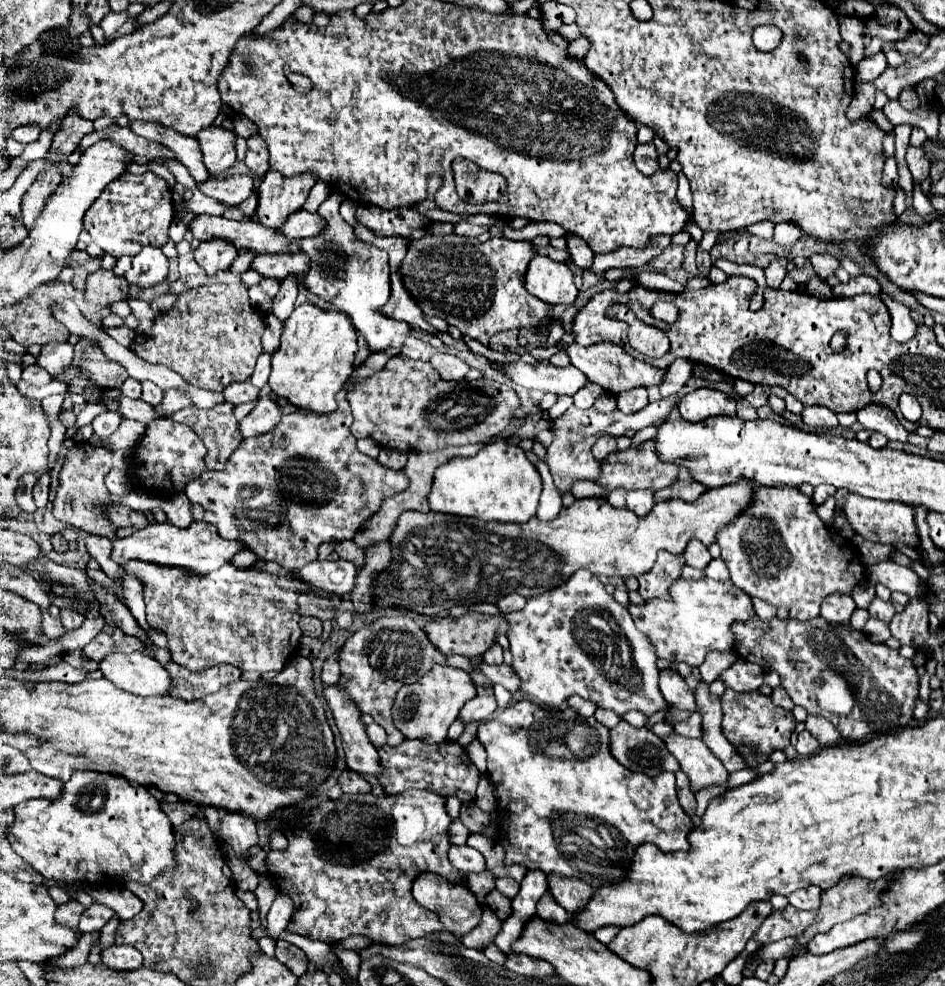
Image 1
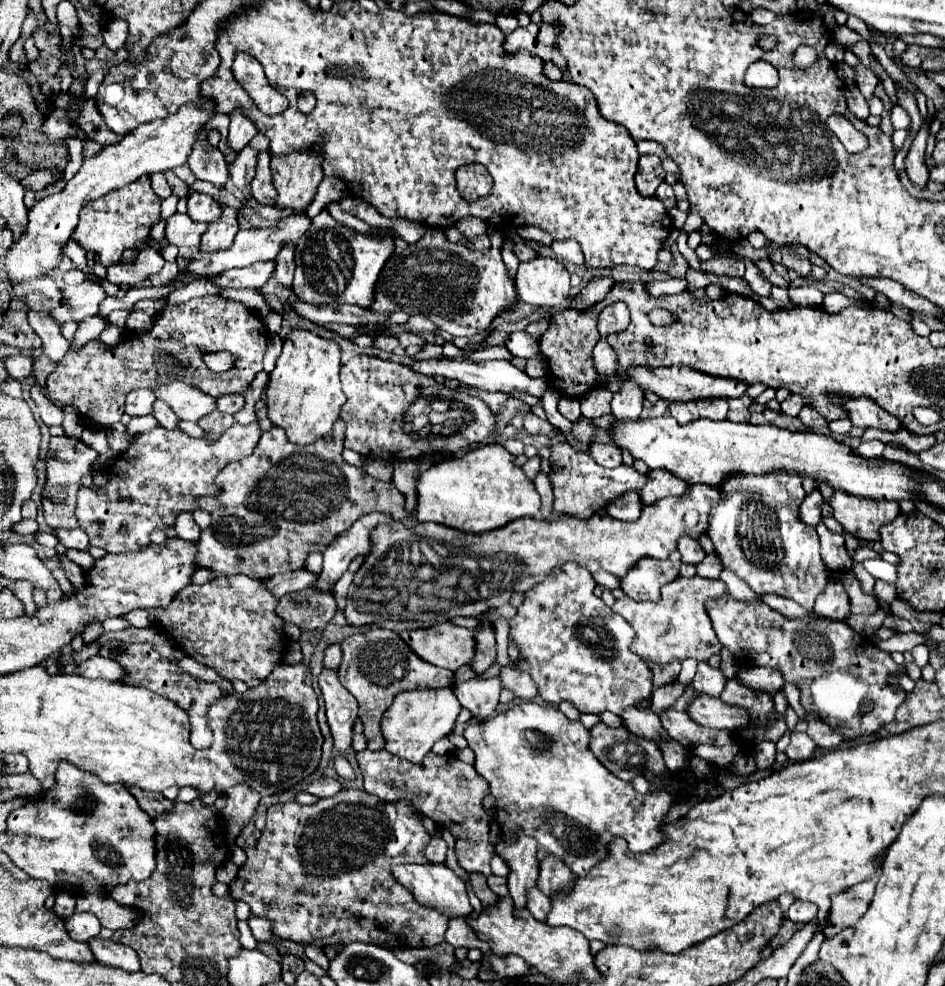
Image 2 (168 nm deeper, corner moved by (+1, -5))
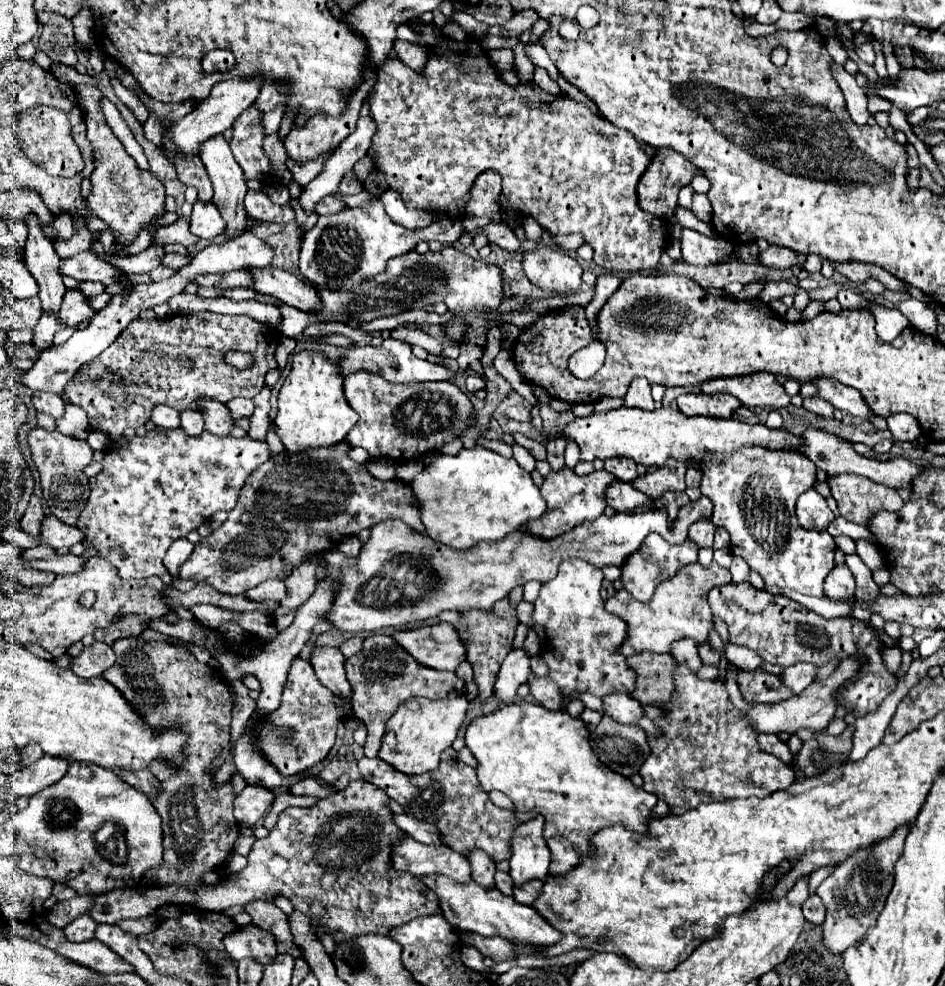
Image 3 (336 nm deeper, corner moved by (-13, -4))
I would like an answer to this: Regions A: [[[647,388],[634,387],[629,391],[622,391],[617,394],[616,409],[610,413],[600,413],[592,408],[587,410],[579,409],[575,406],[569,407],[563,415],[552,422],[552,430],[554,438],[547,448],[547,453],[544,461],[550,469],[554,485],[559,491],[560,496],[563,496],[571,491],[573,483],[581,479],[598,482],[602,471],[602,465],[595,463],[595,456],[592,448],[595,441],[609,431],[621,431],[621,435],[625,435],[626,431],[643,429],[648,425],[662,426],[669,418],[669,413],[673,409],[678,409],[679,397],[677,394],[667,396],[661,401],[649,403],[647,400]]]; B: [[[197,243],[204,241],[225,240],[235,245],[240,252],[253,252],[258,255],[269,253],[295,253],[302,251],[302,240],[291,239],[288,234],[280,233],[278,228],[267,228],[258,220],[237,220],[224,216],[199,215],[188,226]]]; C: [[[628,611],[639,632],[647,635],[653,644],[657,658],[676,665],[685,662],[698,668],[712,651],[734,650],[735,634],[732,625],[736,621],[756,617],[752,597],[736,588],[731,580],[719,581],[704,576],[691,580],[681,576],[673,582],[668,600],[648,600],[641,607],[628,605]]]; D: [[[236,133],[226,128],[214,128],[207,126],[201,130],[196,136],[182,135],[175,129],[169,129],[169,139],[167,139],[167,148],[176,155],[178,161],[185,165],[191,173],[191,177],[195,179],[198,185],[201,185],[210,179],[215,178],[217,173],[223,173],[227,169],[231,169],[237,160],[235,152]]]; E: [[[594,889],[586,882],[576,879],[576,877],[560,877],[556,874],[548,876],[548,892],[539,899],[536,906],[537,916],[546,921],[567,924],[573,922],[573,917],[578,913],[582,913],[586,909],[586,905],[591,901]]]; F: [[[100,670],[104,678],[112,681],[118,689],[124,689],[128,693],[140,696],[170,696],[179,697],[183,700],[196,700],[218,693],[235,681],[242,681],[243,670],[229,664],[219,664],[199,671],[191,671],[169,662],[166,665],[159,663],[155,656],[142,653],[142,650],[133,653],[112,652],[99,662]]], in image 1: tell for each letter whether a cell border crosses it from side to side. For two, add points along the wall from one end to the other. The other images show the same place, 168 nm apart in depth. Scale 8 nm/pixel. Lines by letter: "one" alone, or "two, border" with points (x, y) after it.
A: two, border (649, 403), (643, 408), (630, 413), (625, 413), (616, 408)
B: one
C: one
D: two, border (196, 136), (195, 139), (198, 143), (202, 162), (210, 176)
E: two, border (548, 891), (559, 904), (572, 917)
F: two, border (166, 665), (165, 667), (170, 672), (174, 682), (172, 693)

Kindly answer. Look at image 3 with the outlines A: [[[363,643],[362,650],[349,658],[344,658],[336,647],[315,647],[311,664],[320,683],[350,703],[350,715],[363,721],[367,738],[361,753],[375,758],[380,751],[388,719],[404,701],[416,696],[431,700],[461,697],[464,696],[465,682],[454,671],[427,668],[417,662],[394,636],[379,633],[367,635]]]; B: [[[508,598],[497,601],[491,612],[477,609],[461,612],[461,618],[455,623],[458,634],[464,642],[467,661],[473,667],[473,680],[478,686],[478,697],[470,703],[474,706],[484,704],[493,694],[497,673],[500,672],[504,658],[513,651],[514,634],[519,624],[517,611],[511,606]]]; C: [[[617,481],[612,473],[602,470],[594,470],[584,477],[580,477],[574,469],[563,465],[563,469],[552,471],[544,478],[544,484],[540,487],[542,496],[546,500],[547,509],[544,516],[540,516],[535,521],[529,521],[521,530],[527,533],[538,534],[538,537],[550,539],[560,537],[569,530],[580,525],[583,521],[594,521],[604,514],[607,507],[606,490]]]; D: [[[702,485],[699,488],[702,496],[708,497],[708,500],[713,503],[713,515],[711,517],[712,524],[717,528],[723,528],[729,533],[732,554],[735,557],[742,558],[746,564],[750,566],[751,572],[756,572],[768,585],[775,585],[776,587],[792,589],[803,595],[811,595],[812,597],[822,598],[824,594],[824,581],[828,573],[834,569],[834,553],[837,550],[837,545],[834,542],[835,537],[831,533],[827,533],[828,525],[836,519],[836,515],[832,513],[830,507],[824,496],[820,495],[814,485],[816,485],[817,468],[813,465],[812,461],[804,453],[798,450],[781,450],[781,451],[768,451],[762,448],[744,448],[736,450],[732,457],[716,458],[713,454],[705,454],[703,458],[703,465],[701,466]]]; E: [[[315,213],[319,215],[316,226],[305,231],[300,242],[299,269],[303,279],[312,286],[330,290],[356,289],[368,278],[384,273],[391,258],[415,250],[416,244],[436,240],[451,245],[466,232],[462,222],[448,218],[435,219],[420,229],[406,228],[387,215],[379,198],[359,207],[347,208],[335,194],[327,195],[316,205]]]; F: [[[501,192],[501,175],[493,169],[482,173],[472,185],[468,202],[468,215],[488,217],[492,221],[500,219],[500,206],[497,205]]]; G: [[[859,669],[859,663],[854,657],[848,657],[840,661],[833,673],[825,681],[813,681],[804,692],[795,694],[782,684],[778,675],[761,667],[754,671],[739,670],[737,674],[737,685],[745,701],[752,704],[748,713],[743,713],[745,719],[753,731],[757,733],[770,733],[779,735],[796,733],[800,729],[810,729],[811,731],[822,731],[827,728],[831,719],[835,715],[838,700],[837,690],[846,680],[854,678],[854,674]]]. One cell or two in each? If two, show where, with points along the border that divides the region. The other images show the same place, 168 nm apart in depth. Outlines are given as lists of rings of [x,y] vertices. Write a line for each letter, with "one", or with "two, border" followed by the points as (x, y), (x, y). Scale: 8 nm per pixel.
A: two, border (346, 658), (344, 672), (352, 690), (350, 702)
B: one
C: one
D: two, border (813, 488), (806, 490), (796, 500), (794, 507), (796, 518), (804, 528), (826, 532)
E: two, border (346, 208), (339, 212), (319, 216)
F: one
G: two, border (794, 694), (772, 703), (756, 701), (752, 704)

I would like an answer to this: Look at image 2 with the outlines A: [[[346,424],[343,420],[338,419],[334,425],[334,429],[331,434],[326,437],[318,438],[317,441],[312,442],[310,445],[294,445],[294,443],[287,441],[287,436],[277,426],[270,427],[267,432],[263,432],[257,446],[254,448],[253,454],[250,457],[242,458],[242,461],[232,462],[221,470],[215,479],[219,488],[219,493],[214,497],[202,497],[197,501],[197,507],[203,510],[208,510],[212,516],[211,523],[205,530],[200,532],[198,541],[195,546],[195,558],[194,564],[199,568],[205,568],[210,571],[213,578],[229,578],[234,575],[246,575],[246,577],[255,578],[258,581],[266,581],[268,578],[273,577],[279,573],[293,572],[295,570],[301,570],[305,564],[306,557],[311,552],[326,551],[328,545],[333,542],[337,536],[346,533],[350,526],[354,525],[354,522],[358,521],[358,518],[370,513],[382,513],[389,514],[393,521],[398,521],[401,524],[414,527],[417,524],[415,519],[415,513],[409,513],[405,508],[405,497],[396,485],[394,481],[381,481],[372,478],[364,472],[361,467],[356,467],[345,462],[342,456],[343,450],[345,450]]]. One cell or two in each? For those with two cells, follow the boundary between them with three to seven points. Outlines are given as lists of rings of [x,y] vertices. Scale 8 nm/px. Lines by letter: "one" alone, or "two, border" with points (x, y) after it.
A: one

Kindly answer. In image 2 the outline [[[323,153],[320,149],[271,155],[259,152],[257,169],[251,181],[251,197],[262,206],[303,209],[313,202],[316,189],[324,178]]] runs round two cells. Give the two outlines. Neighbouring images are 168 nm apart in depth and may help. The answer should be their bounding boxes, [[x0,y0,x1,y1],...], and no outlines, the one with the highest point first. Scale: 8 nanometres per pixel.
[[270,149,324,209],[251,152,277,207]]

